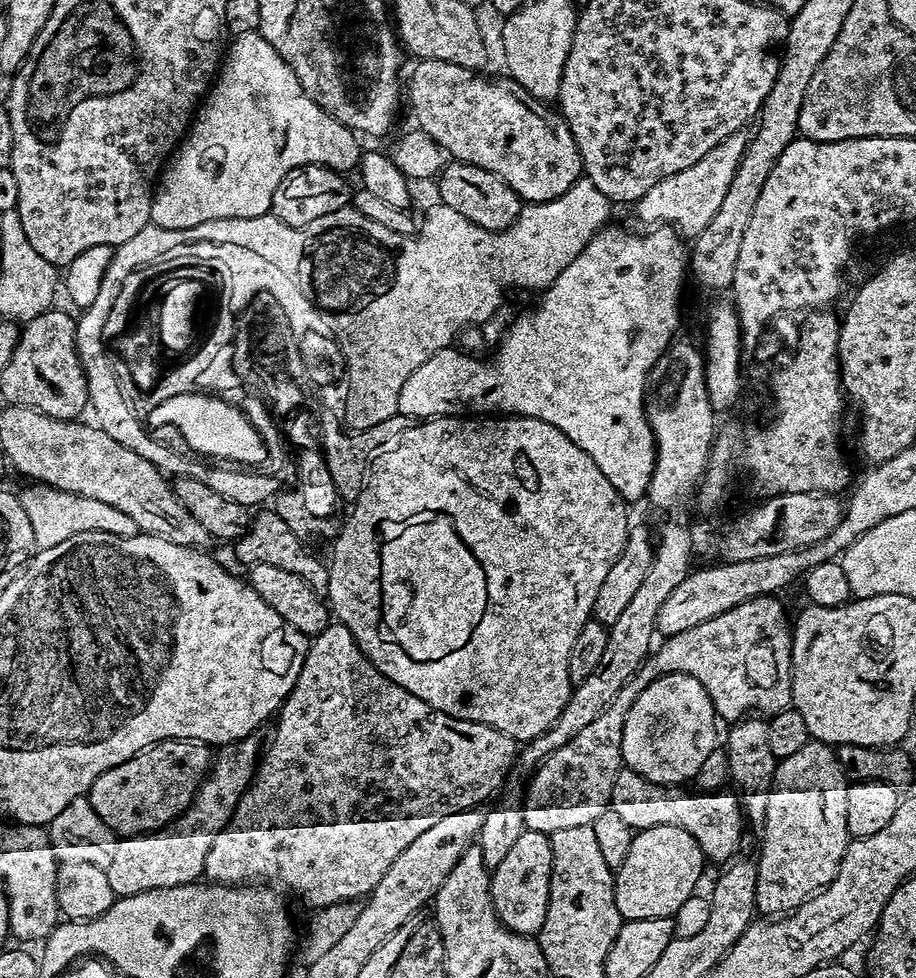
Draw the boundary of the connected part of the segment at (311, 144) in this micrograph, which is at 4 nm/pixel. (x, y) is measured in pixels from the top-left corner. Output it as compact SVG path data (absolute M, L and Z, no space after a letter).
M259 31L242 34L227 45L218 79L209 87L200 107L196 109L195 117L184 139L180 141L174 155L167 161L166 167L158 177L150 206L151 223L162 226L166 230L186 230L190 226L202 226L202 222L210 222L214 218L258 218L269 215L272 210L274 190L278 190L278 182L282 182L282 178L286 178L286 174L290 174L296 168L307 164L324 164L341 174L348 174L351 168L353 171L359 165L362 155L362 148L356 145L356 140L358 140L357 133L351 128L342 126L342 122L338 122L330 114L326 114L326 110L322 110L318 102L314 102L310 94L302 90L302 82L298 82L294 70L290 70L282 54L278 54L278 50L274 50L274 46L270 46L270 42L266 42L266 38L262 38Z

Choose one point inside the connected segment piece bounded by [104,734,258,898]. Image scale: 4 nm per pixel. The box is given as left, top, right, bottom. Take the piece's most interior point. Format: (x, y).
(173, 855)

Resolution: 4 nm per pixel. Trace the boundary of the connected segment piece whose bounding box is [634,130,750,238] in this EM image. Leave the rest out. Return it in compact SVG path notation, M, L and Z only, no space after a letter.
M741 130L730 138L718 142L706 158L698 158L694 166L686 166L686 170L678 170L678 174L670 174L670 178L662 178L658 186L650 186L646 194L636 201L634 211L645 220L648 226L671 226L679 230L685 237L695 238L714 218L718 206L722 206L722 198L726 198L726 190L730 182L734 182L734 174L742 162L750 143L747 131Z

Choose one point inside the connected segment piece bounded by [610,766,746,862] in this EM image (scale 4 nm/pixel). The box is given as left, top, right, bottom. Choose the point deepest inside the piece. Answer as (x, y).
(716, 820)

